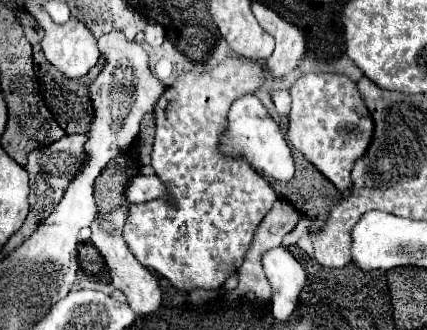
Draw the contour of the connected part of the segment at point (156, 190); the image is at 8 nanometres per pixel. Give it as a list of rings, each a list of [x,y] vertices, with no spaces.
[[[136,175],[126,189],[126,197],[130,203],[146,203],[152,199],[164,197],[166,187],[156,175]]]

